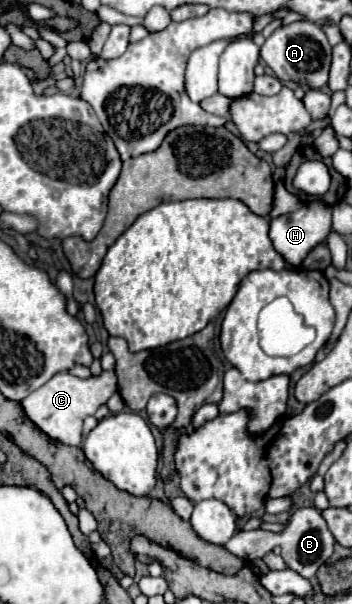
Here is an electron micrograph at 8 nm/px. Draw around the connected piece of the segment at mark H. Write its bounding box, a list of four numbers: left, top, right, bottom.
[270,199,332,267]

